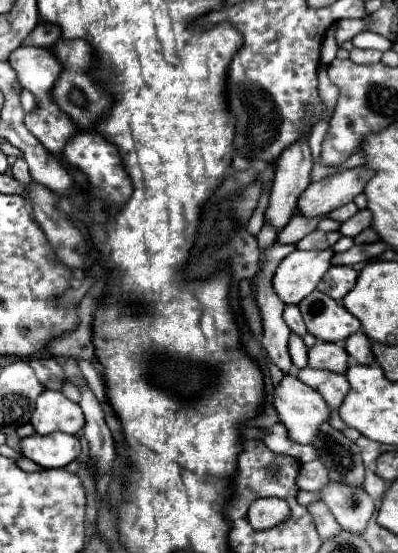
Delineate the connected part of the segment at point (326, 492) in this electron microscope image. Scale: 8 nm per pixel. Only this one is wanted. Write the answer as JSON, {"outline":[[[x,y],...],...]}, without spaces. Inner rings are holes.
{"outline":[[[329,482],[321,490],[321,498],[343,530],[357,536],[365,532],[375,506],[363,488],[345,488],[345,484]]]}

